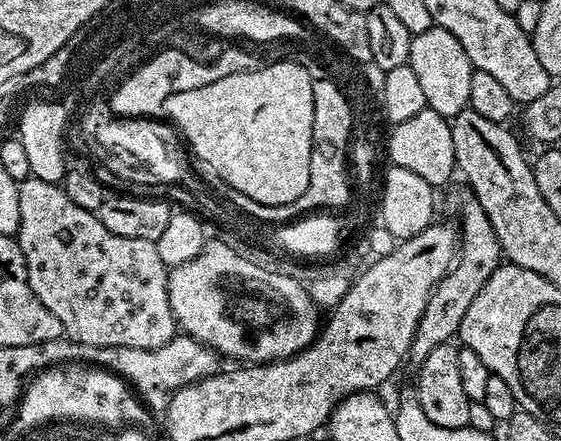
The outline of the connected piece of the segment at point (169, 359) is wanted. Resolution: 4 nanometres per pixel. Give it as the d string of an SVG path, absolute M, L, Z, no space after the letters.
M177 335L157 349L138 347L94 347L69 340L68 357L72 363L87 363L92 367L108 370L130 383L140 401L152 411L163 410L169 398L184 385L194 385L213 376L221 368L222 361L216 350L187 335Z

